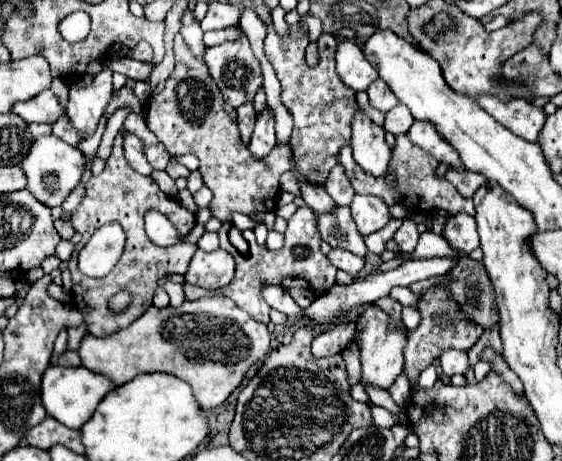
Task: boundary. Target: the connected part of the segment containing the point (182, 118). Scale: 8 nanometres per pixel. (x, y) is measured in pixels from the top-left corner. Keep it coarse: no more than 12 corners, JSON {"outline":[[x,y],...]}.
{"outline":[[175,37],[175,71],[147,103],[171,155],[193,153],[209,209],[275,211],[289,147],[255,161],[207,65]]}

